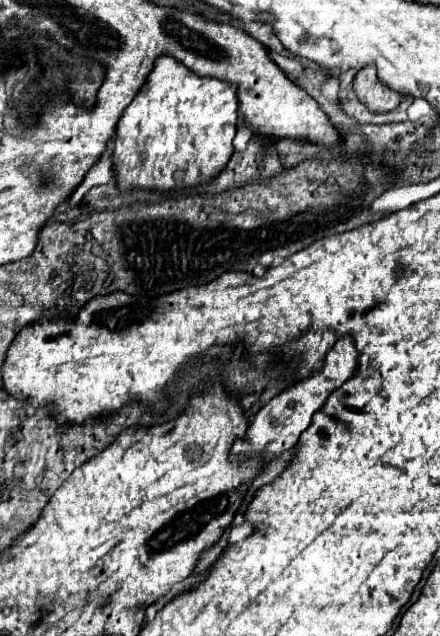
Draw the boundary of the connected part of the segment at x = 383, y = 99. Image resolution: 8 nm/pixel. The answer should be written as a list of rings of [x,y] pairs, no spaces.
[[[366,66],[362,68],[356,78],[354,78],[354,92],[358,96],[358,100],[372,112],[372,114],[386,114],[390,110],[394,110],[402,96],[398,96],[398,92],[390,92],[390,88],[386,88],[374,72],[374,66]]]

